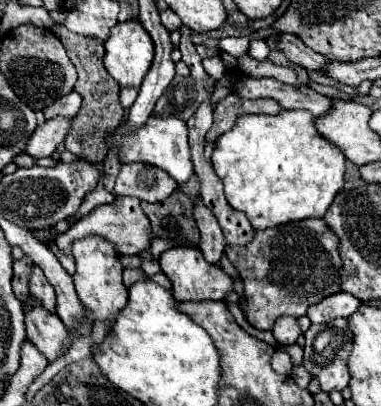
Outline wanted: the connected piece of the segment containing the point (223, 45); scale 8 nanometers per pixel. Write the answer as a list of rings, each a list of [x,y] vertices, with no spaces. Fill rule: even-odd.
[[[257,31],[253,32],[251,35],[241,37],[226,37],[219,41],[218,48],[221,51],[227,52],[232,56],[239,58],[240,54],[244,55],[248,50],[248,43],[253,39],[262,39],[262,32],[260,31],[260,36],[257,36]]]

